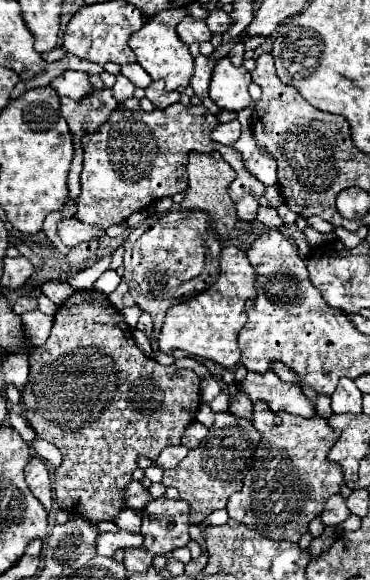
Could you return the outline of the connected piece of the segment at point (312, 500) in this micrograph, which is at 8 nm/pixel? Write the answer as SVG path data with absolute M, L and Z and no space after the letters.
M257 401L253 415L253 425L263 433L263 445L255 451L255 461L251 469L247 469L247 477L243 481L243 489L233 493L227 503L227 513L235 521L245 521L253 529L267 537L275 537L277 541L299 541L299 537L307 531L309 521L315 515L323 513L323 505L333 493L339 493L343 485L341 465L329 461L329 451L339 439L339 429L333 429L323 417L299 417L287 411L271 411L267 401Z

